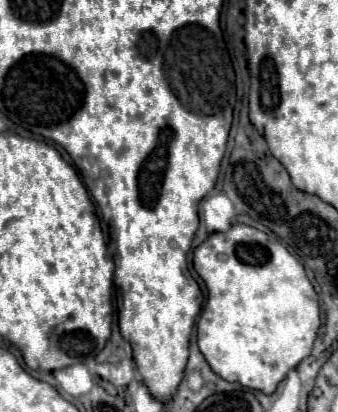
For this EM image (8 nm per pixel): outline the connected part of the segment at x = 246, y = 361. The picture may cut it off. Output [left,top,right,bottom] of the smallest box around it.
[193,224,321,394]

